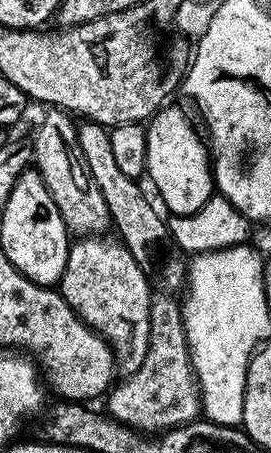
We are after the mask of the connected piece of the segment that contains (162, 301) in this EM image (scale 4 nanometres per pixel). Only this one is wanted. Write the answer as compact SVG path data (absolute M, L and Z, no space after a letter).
M167 292L152 293L149 304L149 348L145 352L145 360L141 360L141 368L137 368L137 372L128 375L123 383L120 381L105 398L105 410L110 417L122 426L147 436L159 436L179 426L188 426L200 417L203 409L199 381L195 378L189 356L183 308L171 298L174 297Z

